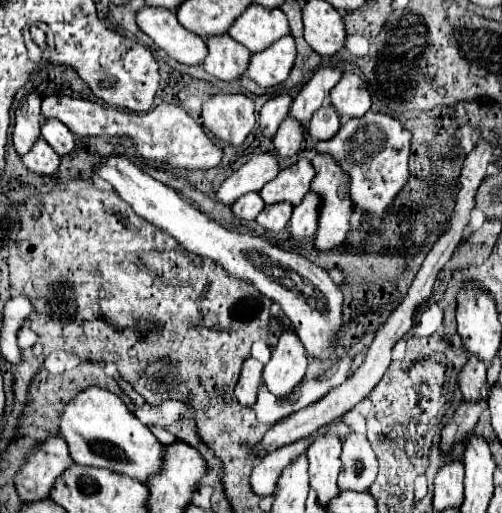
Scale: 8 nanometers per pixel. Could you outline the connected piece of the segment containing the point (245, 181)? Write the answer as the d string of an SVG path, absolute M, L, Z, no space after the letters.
M259 154L253 156L247 164L243 164L233 176L229 176L221 188L217 190L217 200L225 206L231 206L239 196L249 192L259 192L267 182L275 178L279 172L279 162L275 154Z

